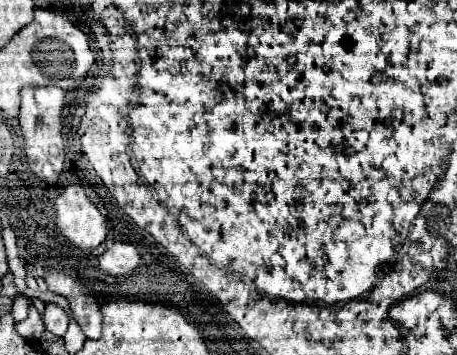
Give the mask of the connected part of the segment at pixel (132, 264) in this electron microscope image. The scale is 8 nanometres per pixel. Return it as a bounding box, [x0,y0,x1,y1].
[99,241,141,276]

